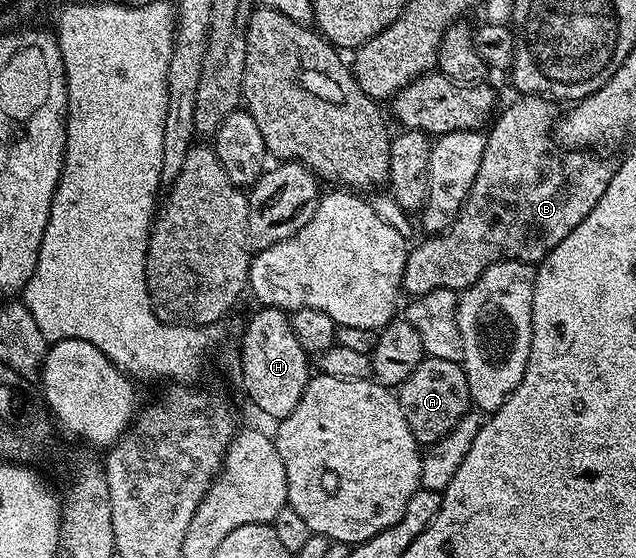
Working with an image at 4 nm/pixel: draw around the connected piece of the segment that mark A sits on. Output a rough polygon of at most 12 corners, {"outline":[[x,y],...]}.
{"outline":[[425,357],[397,387],[412,436],[439,442],[471,409],[452,360]]}

